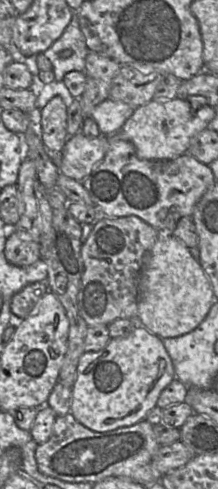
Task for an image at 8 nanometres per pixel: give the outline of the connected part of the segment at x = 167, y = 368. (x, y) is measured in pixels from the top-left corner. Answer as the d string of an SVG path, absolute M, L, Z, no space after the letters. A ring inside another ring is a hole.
M137 326L127 336L111 338L99 351L84 351L72 387L70 414L96 432L133 426L146 420L147 414L157 406L161 392L174 379L174 366L162 339L145 327Z

